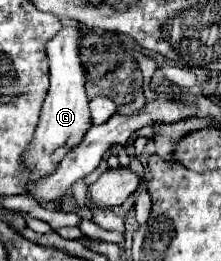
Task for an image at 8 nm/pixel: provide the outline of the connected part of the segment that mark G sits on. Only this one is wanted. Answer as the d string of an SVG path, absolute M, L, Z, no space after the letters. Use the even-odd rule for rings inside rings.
M65 25L59 31L59 35L55 35L47 43L47 57L51 63L51 85L41 109L41 119L35 129L35 135L23 153L23 167L27 167L29 171L27 185L35 183L37 179L43 179L45 175L51 175L51 171L59 167L59 159L73 151L91 127L91 111L85 95L85 73L79 59L79 35L79 27Z

